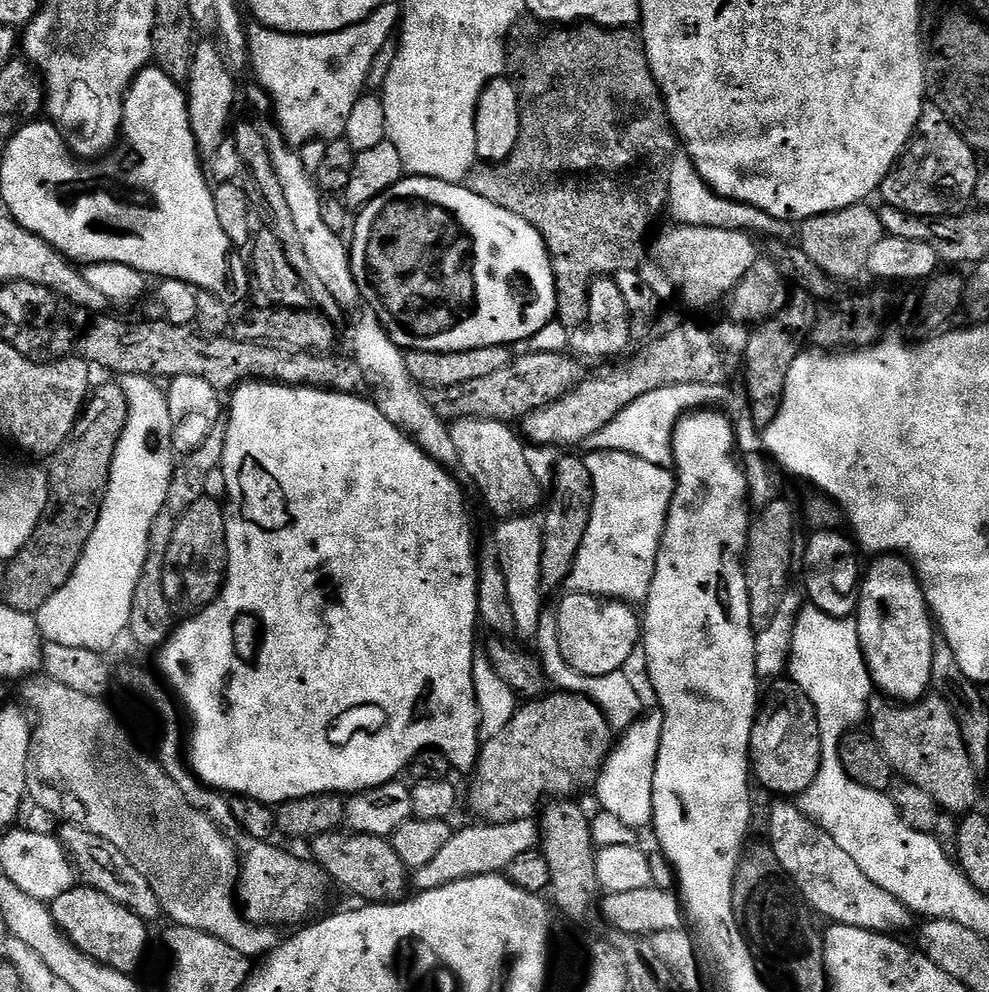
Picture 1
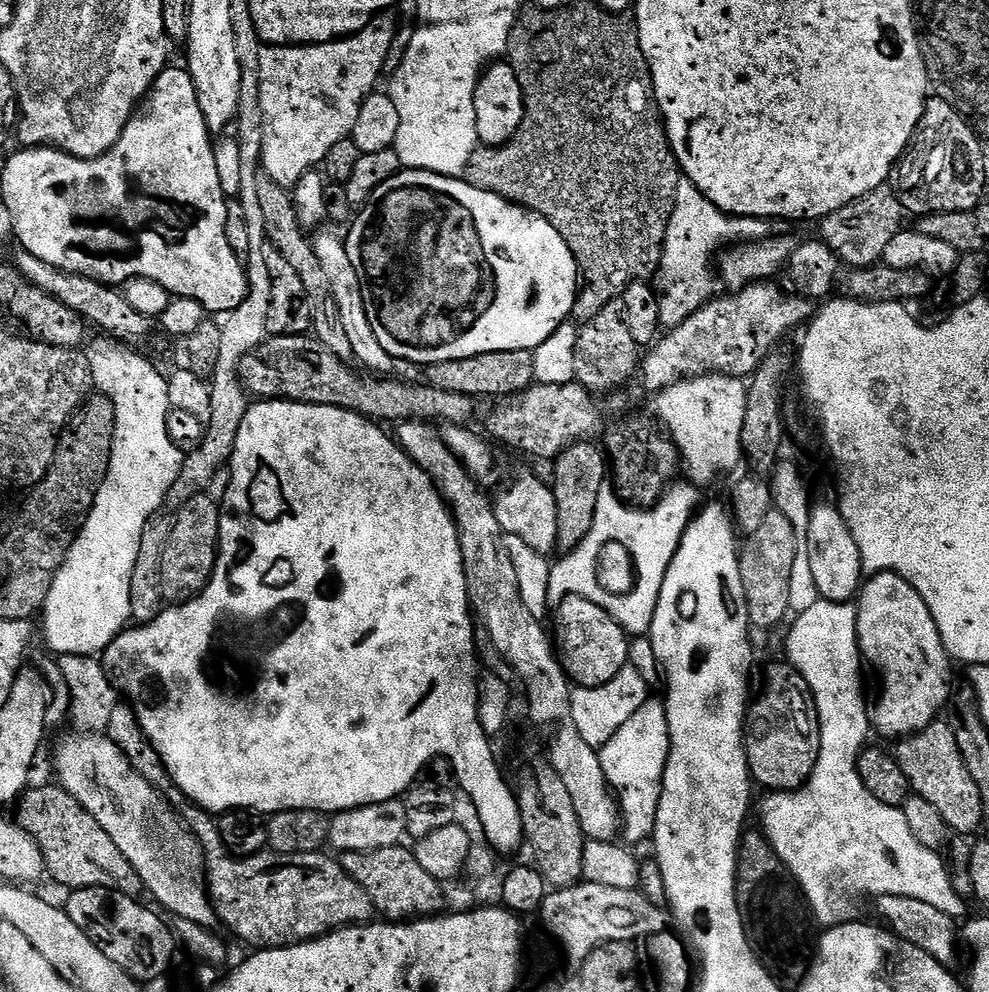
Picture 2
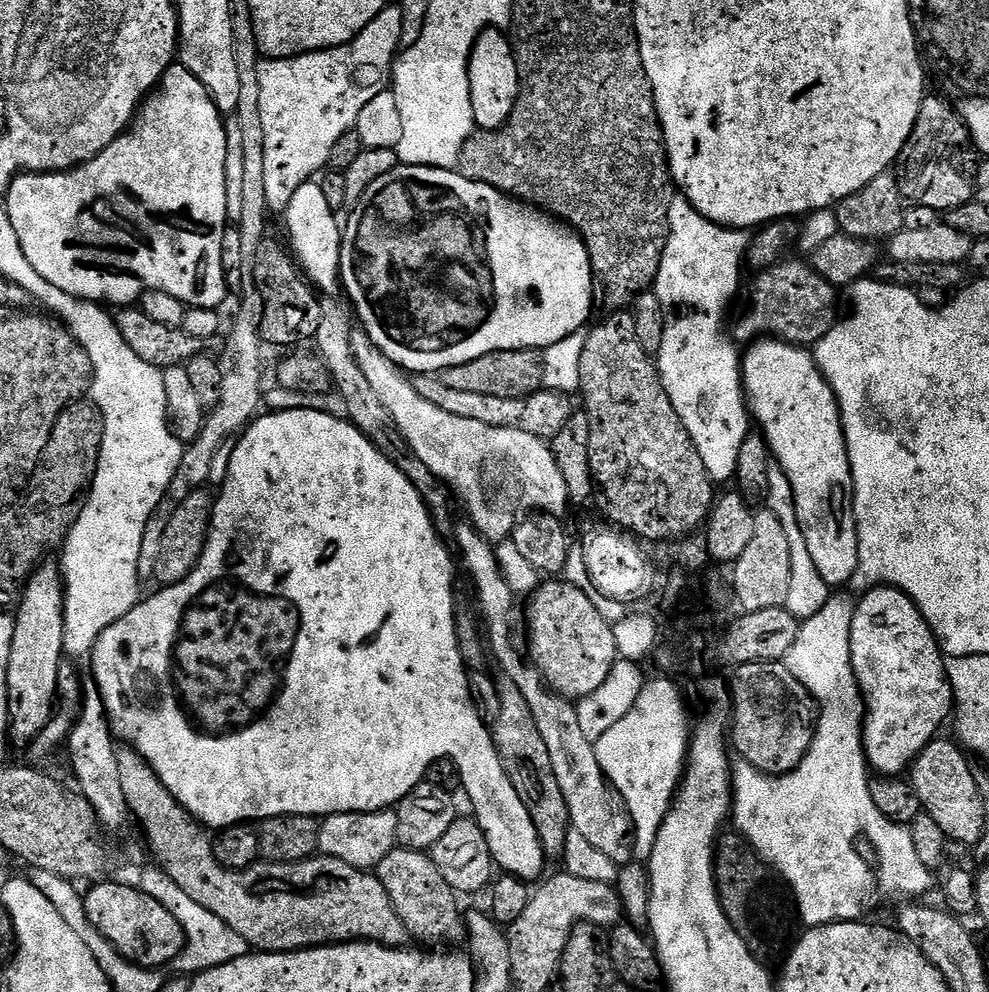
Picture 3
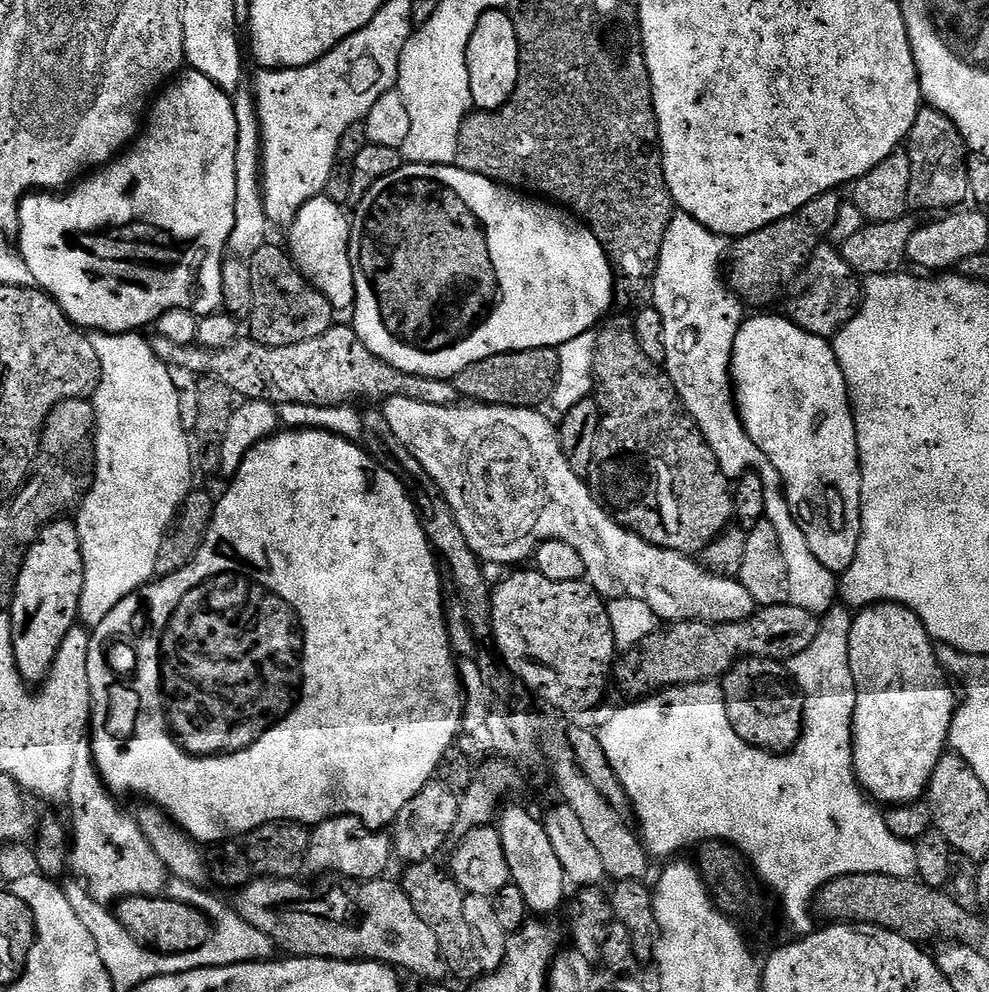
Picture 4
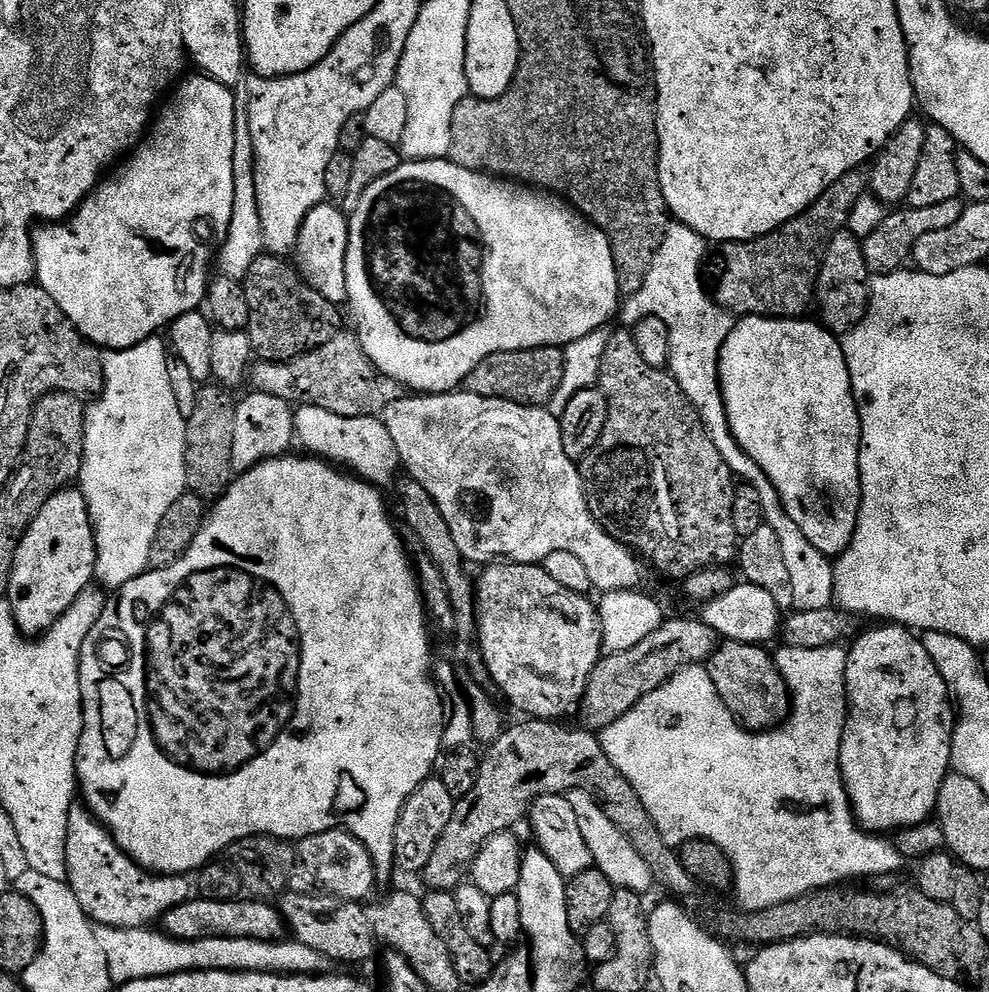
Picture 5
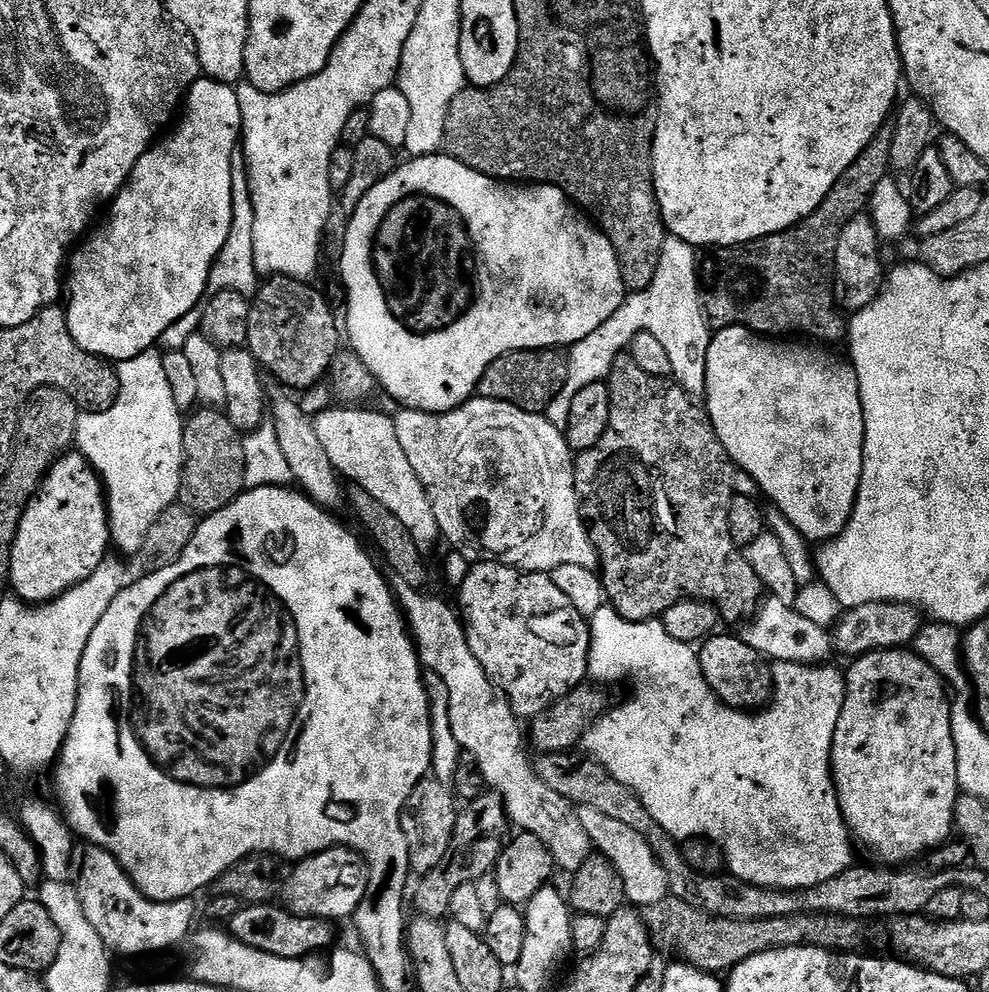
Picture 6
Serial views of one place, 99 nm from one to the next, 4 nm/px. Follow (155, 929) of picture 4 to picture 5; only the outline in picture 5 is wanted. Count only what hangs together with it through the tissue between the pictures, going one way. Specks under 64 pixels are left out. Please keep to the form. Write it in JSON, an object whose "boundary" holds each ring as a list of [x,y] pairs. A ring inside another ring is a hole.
{"boundary":[[[193,898],[163,916],[162,928],[176,940],[250,938],[258,942],[279,942],[286,936],[286,925],[279,907],[260,898],[239,898],[230,901]]]}

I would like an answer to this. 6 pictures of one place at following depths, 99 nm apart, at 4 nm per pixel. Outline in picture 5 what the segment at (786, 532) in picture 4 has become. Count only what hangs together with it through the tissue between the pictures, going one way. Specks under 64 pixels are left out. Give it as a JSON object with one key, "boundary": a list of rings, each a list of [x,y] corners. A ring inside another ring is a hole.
{"boundary":[[[679,222],[669,223],[662,238],[662,246],[654,258],[654,266],[650,266],[650,274],[646,274],[646,282],[642,282],[642,290],[623,301],[618,312],[619,319],[624,319],[628,326],[635,326],[647,316],[662,318],[662,322],[666,322],[666,330],[670,330],[668,368],[700,415],[700,420],[706,426],[706,434],[710,434],[710,442],[714,442],[718,454],[722,454],[722,462],[730,466],[737,481],[754,486],[754,490],[758,490],[758,495],[762,497],[764,523],[770,526],[770,530],[774,530],[774,534],[778,534],[778,542],[782,546],[782,555],[790,573],[795,611],[826,610],[833,607],[836,598],[833,561],[824,556],[822,550],[815,548],[806,539],[806,534],[802,534],[802,530],[798,530],[798,525],[790,519],[790,514],[786,514],[782,498],[778,498],[778,490],[774,490],[774,482],[770,482],[762,466],[758,466],[758,462],[754,462],[754,458],[750,458],[750,454],[738,446],[730,430],[724,395],[720,389],[720,351],[732,332],[734,320],[716,303],[709,289],[707,292],[700,281],[704,247],[706,241],[697,232]]]}

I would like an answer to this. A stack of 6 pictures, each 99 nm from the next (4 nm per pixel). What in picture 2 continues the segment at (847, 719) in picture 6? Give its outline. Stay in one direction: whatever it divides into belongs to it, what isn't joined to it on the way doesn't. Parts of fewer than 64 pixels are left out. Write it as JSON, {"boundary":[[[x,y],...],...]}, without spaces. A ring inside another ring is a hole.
{"boundary":[[[893,572],[869,575],[863,581],[855,605],[860,655],[867,667],[880,675],[884,687],[880,705],[870,712],[871,727],[884,736],[913,736],[947,709],[954,691],[953,685],[948,685],[954,664],[944,649],[938,626],[926,602],[922,602],[922,594],[906,578]]]}

